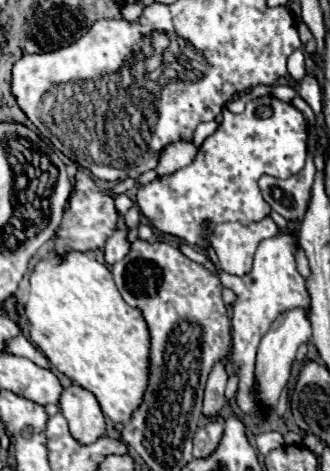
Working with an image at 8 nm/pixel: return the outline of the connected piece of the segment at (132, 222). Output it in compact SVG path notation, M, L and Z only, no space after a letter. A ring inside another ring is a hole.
M130 208L124 218L126 218L126 226L128 226L128 238L134 242L134 240L138 238L138 236L136 236L136 228L138 228L138 220L140 220L138 208Z

